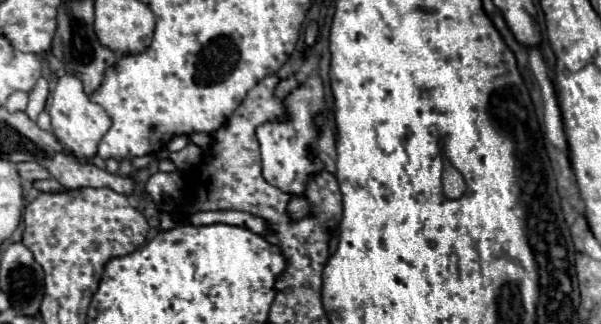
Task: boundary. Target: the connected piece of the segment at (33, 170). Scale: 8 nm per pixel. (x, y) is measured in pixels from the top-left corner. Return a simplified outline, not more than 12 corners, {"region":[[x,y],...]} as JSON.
{"region":[[19,162],[17,172],[23,180],[49,178],[37,162]]}

